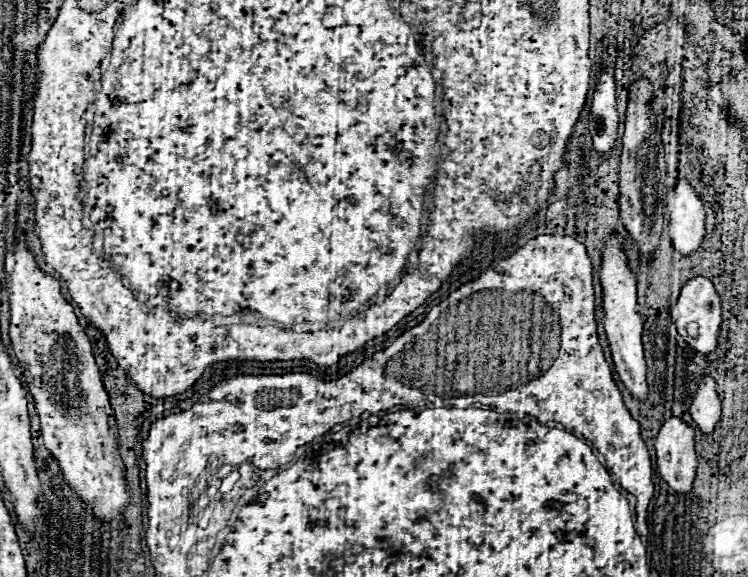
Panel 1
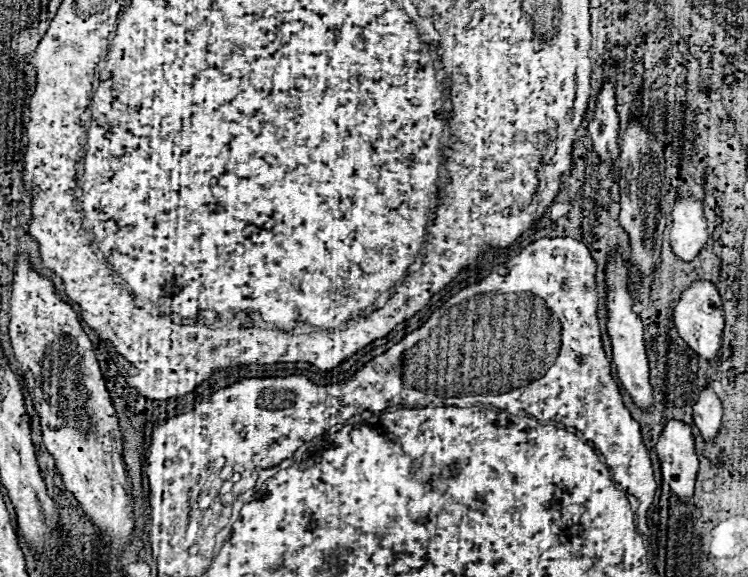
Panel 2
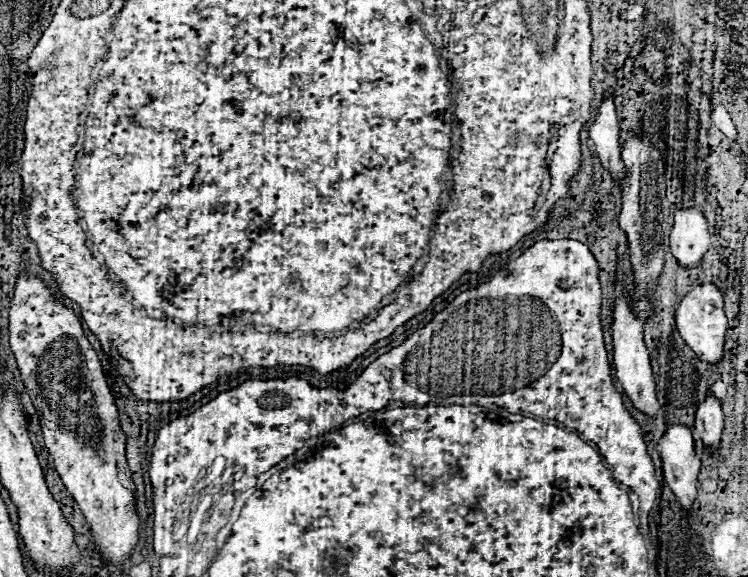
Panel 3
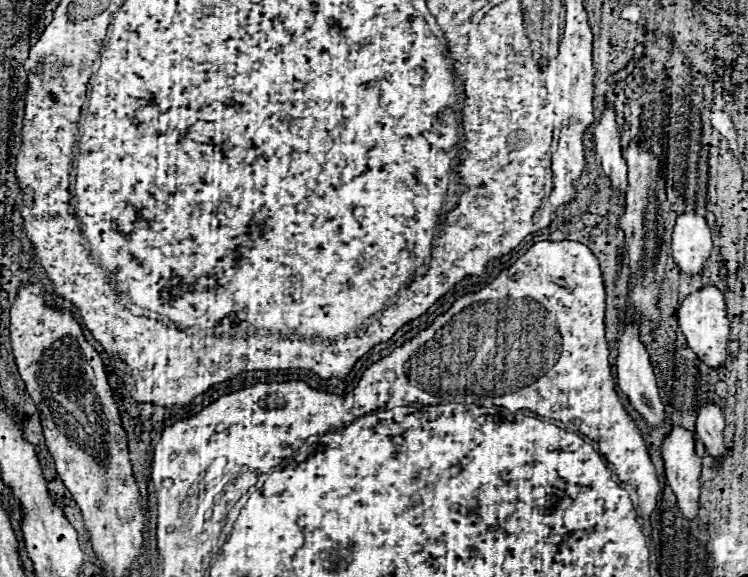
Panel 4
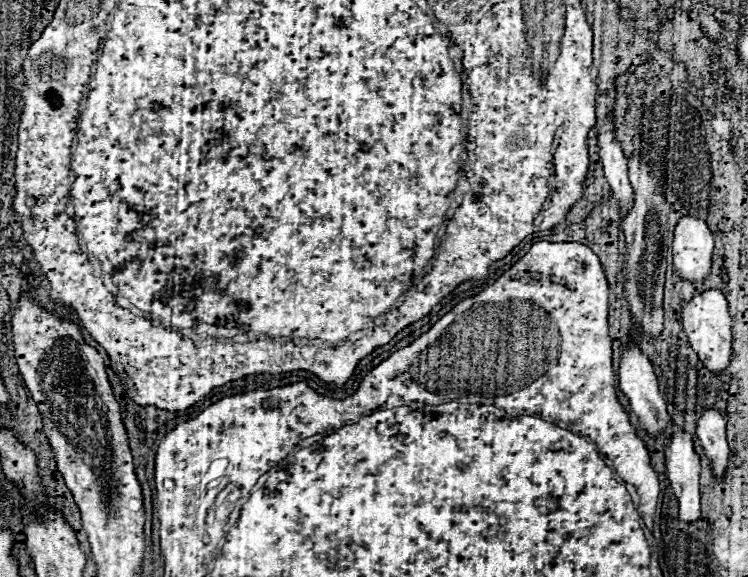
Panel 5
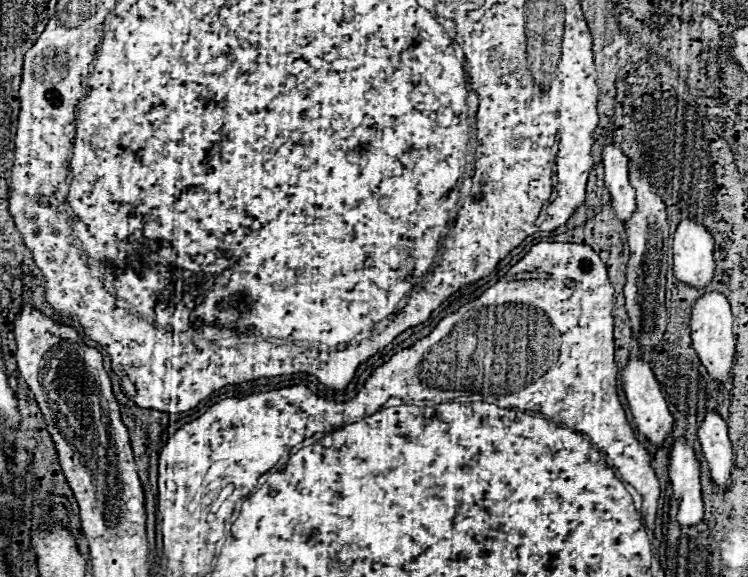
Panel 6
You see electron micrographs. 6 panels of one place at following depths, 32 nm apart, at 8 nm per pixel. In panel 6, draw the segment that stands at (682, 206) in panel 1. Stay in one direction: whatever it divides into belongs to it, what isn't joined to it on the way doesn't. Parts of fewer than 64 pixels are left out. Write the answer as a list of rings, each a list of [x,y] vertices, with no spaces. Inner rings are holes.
[[[682,220],[674,232],[672,252],[676,280],[692,288],[706,288],[712,282],[716,270],[714,240],[704,226]]]

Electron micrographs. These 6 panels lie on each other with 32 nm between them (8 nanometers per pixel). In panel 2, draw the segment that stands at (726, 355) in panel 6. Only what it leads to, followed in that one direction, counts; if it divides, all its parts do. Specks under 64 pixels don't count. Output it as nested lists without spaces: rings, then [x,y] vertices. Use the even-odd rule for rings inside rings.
[[[694,282],[680,298],[674,308],[674,324],[682,340],[704,360],[716,360],[720,356],[722,334],[724,334],[724,312],[722,298],[712,282]]]

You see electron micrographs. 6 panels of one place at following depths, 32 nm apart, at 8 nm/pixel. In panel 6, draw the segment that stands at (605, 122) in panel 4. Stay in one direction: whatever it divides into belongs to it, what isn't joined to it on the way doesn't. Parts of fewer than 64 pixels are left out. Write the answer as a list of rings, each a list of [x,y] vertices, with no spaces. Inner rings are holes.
[[[610,138],[604,144],[602,152],[602,164],[604,164],[604,182],[610,190],[614,210],[622,224],[626,224],[634,212],[636,212],[636,194],[628,180],[628,158],[620,152],[616,144],[610,142]]]

